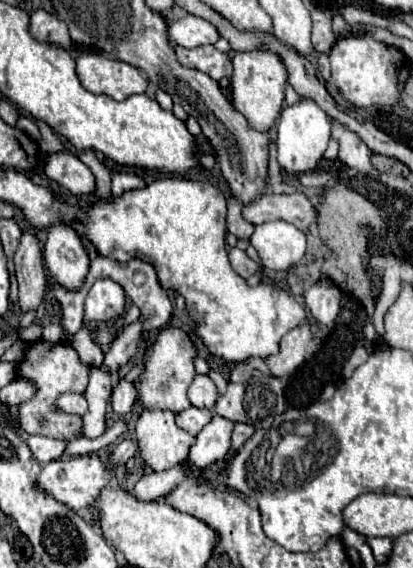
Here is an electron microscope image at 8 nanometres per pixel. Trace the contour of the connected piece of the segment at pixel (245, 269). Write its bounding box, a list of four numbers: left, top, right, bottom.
[229,248,257,278]

